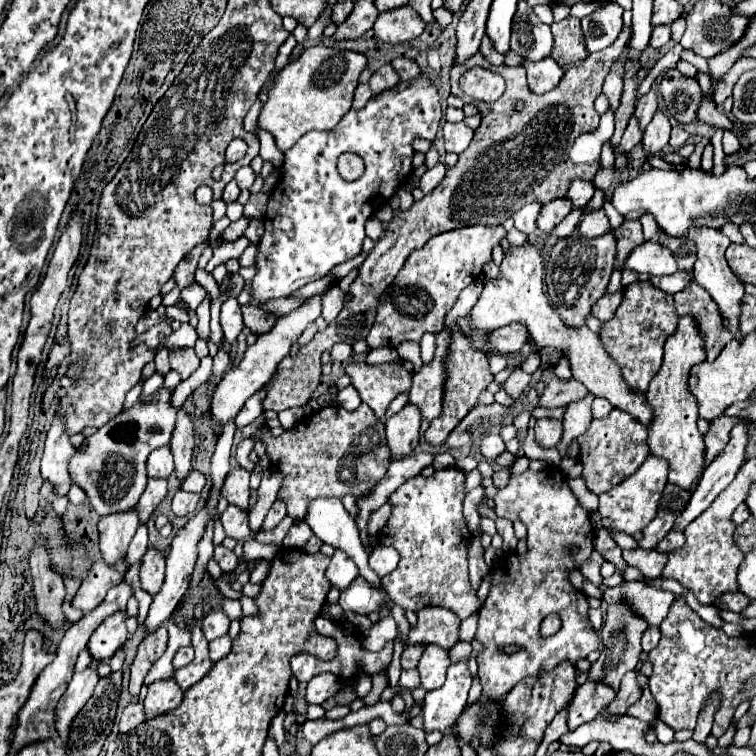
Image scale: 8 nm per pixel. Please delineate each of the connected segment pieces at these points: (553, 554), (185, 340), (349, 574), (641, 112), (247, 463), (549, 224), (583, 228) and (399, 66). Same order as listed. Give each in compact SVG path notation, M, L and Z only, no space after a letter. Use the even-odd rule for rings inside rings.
M552 466L542 472L526 470L520 476L512 476L510 484L498 490L494 504L498 516L520 518L528 528L528 550L524 554L504 554L492 566L490 592L478 612L476 640L484 650L476 656L476 662L482 694L490 700L500 700L528 676L536 678L540 672L550 672L560 662L574 666L592 650L598 650L600 638L588 620L588 598L568 578L572 570L580 570L590 558L594 534L588 510L580 506L562 472ZM570 544L580 548L578 554L566 550ZM548 614L558 614L562 628L554 636L542 638L540 624ZM504 646L518 646L520 650L506 654Z
M184 322L172 336L166 338L166 346L172 348L172 346L184 346L184 348L192 348L194 342L198 340L198 334L196 334L196 328L192 328L188 322Z
M336 550L326 570L326 578L332 582L332 586L336 586L338 590L346 590L356 576L358 576L358 566L354 564L354 560L344 556L344 552Z
M650 90L646 96L640 98L634 116L638 118L638 124L640 124L640 130L642 130L642 132L644 132L644 128L648 126L648 120L652 120L652 116L656 114L656 110L658 110L656 104L658 104L658 102L656 102L656 92L652 92L652 90Z
M248 436L248 438L240 440L240 444L236 448L237 463L249 472L252 472L255 467L255 464L249 459L250 452L254 450L254 444L256 444L256 436Z
M556 198L556 200L542 206L542 212L538 216L538 228L544 232L550 232L570 212L572 212L572 202L568 198Z
M592 210L592 212L586 212L582 216L582 222L578 224L578 232L582 236L600 236L604 234L606 230L610 230L610 224L608 224L608 216L604 214L604 210Z
M396 58L396 60L392 60L392 68L398 72L402 82L414 82L422 74L418 64L414 60L410 60L410 58Z

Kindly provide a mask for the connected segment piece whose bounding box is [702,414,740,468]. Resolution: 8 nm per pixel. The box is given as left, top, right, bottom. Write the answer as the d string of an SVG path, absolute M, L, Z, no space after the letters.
M718 416L710 422L710 428L704 432L704 444L706 444L706 452L704 452L704 468L716 460L716 456L724 450L724 446L730 440L730 432L732 428L740 422L740 418L734 416Z

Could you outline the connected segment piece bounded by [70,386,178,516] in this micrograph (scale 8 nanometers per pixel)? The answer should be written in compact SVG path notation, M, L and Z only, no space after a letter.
M162 386L150 396L140 396L132 408L122 410L98 428L96 434L86 438L86 444L82 444L70 458L72 482L88 494L92 508L100 516L130 510L142 496L148 478L146 460L152 450L170 444L176 426L178 408L172 406L172 394L174 388Z

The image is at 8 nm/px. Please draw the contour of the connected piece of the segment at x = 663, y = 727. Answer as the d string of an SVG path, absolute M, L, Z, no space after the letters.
M656 718L656 720L652 722L652 726L654 726L654 732L656 732L656 736L658 736L658 742L668 744L668 742L674 740L674 730L672 730L668 724L664 724L660 718Z

